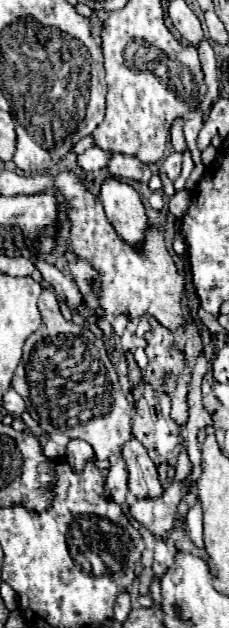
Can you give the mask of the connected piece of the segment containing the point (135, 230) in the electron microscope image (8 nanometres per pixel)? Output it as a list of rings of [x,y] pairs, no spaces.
[[[106,178],[100,186],[98,198],[104,206],[106,218],[110,220],[118,236],[124,238],[128,244],[138,246],[148,228],[148,218],[138,192],[126,182]]]

